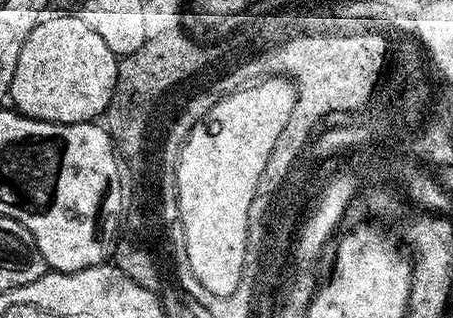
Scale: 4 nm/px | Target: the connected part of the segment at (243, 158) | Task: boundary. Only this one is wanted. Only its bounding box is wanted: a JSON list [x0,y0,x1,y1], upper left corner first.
[175,75,297,297]

